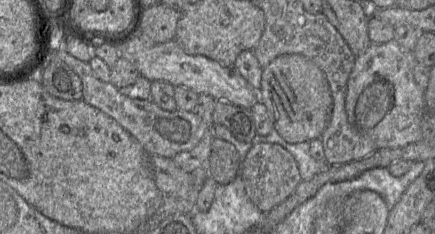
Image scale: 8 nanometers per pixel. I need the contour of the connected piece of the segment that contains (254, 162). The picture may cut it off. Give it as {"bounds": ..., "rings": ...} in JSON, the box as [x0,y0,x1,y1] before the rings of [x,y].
{"bounds":[240,142,302,212],"rings":[[[265,142],[250,148],[241,162],[240,176],[248,196],[262,212],[281,204],[302,181],[293,155],[279,144]]]}

